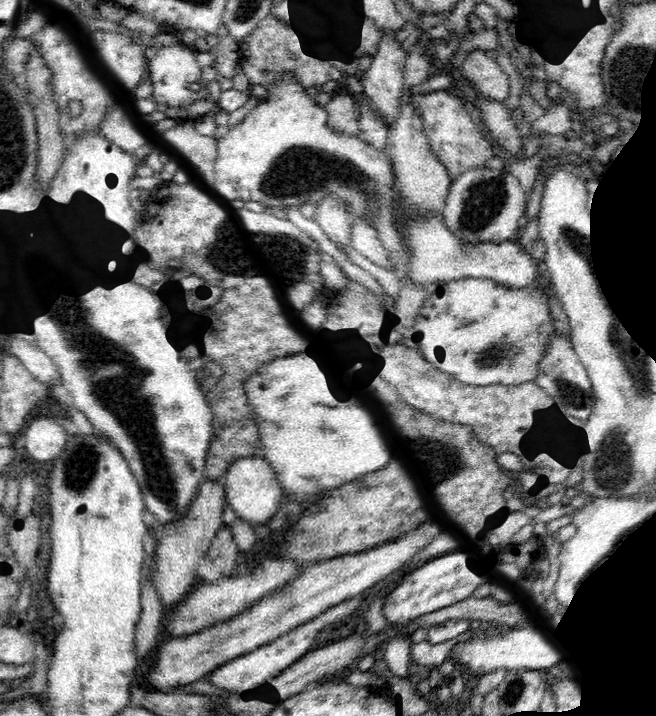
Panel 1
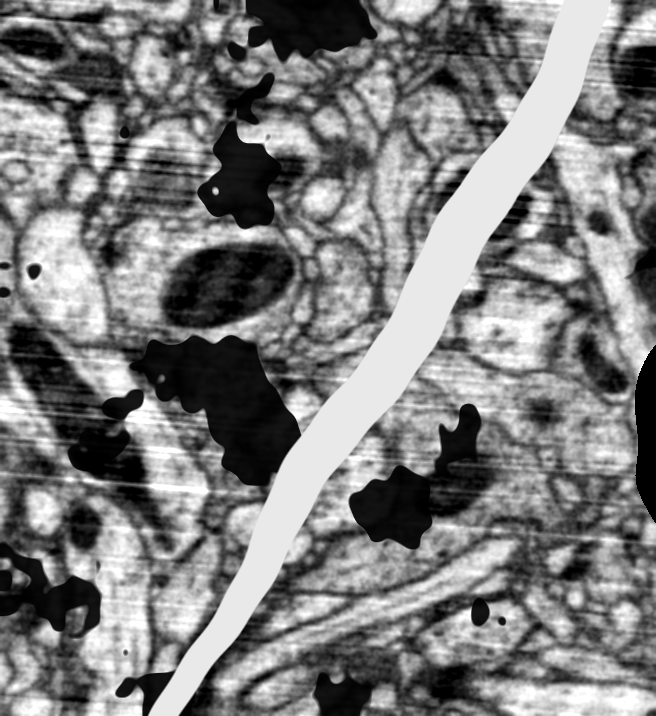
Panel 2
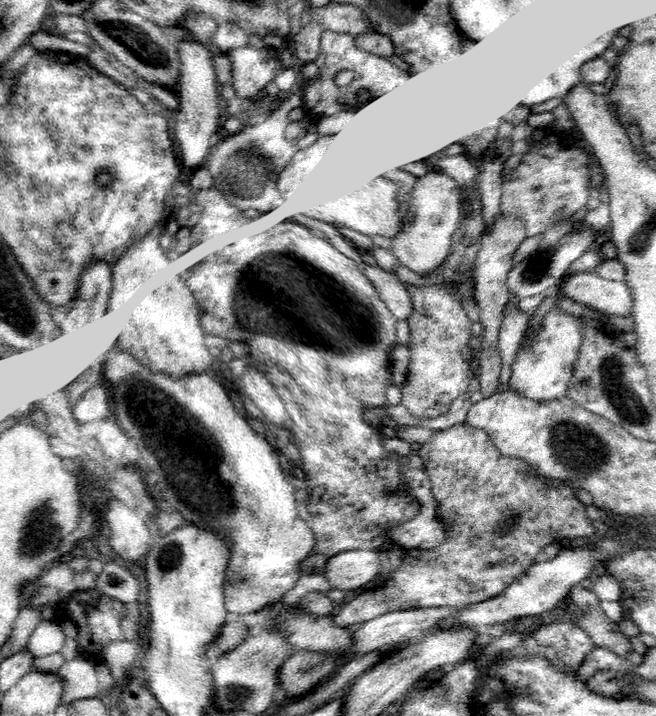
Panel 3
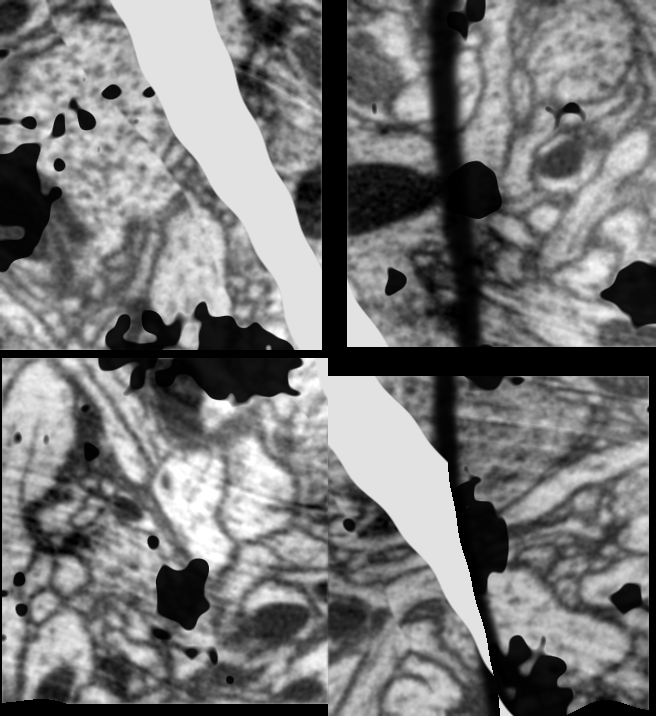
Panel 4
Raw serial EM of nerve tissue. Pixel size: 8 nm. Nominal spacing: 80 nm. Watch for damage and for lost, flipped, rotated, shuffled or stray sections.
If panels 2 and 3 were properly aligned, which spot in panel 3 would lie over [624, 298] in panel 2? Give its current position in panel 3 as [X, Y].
[650, 324]

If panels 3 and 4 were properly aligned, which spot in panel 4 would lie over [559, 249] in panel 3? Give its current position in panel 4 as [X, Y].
[601, 127]

